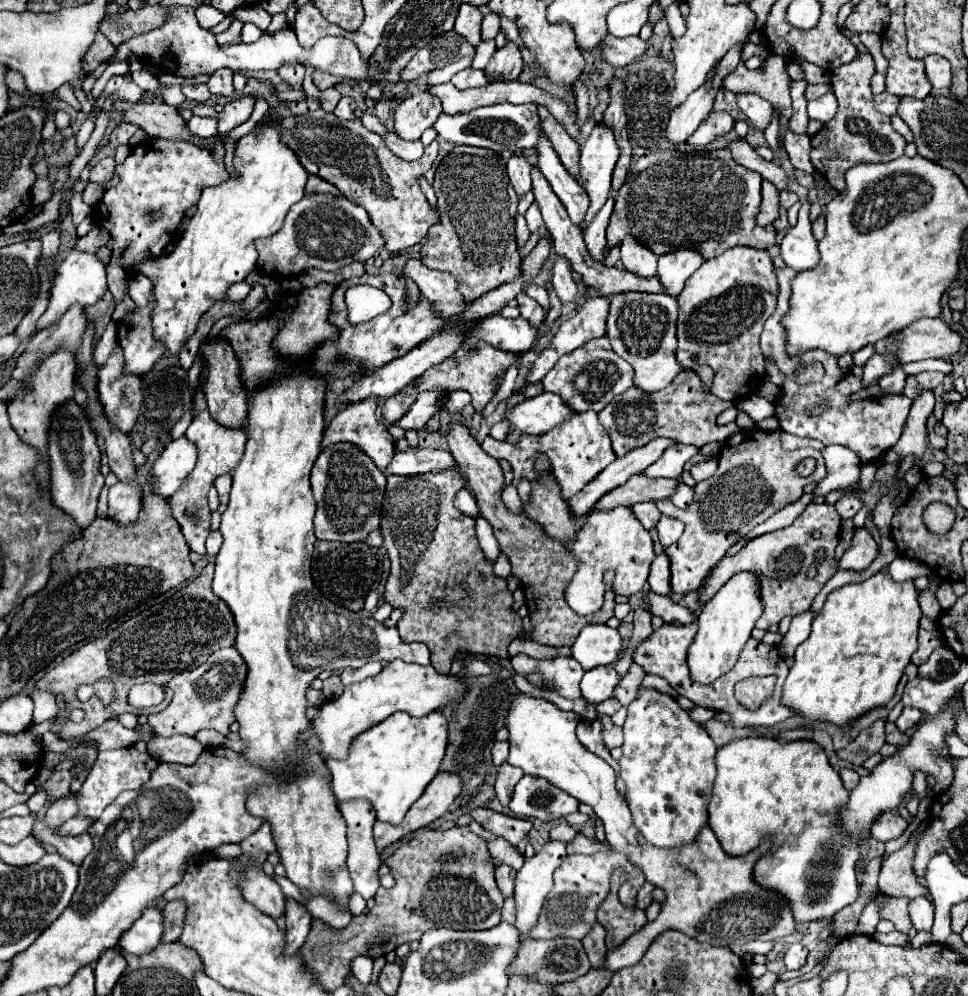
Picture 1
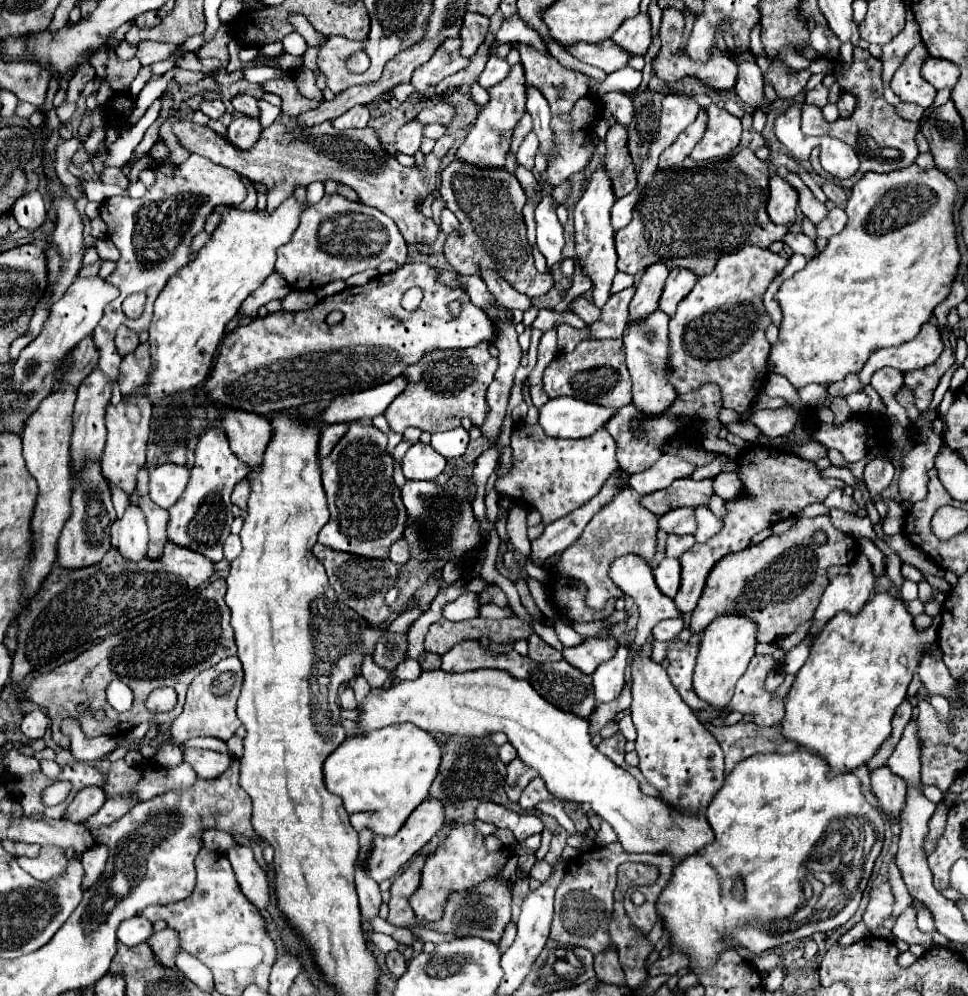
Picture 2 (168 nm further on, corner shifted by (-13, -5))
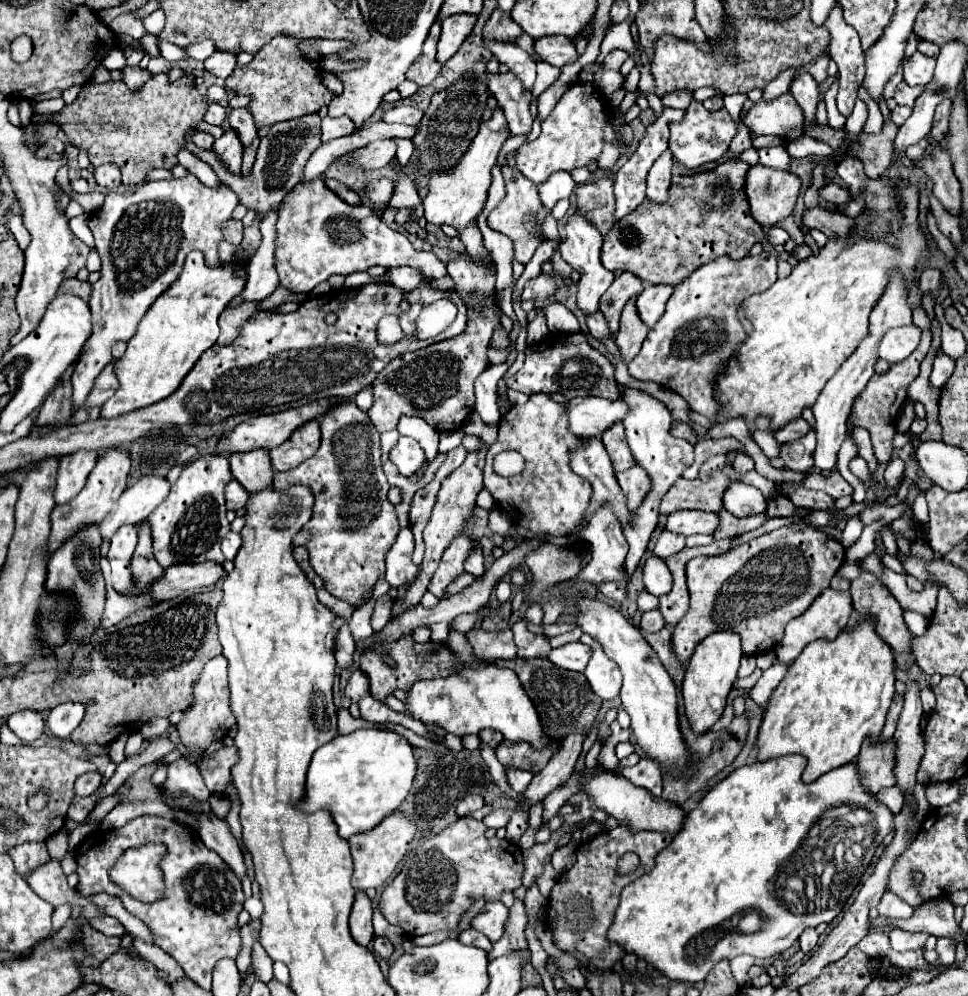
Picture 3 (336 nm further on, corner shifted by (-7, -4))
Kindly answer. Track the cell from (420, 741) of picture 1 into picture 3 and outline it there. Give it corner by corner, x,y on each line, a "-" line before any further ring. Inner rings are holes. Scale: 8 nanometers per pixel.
354,730
348,736
336,736
320,746
308,766
304,798
296,808
304,812
328,810
342,838
372,830
392,814
412,788
416,760
408,740
390,730

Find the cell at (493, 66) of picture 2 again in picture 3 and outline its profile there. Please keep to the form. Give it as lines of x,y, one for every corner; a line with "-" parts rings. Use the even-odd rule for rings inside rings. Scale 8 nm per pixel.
488,74
488,88
498,100
508,128
514,136
528,134
532,128
532,114
530,114
530,90
522,88
522,82
512,74

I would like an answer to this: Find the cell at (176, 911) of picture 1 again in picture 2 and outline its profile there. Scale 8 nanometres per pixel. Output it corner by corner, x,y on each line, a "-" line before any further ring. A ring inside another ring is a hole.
160,929
158,933
154,933
154,937
150,939
150,947
156,955
156,959
160,959
162,965
174,965
174,959
180,951
180,937
176,937
176,931
174,929

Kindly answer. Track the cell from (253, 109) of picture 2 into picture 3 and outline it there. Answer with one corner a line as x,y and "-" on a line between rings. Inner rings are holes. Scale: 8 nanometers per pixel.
234,108
230,112
230,128
238,134
244,148
248,148
256,138
256,126
252,120
252,114
246,108

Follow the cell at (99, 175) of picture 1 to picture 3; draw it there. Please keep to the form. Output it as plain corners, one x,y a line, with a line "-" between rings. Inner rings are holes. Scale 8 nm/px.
104,164
94,168
96,184
104,190
118,190
122,186
122,174
116,164

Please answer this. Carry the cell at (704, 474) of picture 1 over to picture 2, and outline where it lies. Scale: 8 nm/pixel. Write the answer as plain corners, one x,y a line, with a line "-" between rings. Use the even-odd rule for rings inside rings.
718,473
714,479
714,493
720,495
724,501
728,499
734,499
742,493
742,485
740,485
740,479
736,473

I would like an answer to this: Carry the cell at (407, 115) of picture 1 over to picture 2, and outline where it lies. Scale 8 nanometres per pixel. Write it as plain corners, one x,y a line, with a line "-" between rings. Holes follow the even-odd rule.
410,119
404,127
400,127
400,131
396,133
396,149
400,153
406,153
406,155
414,155
420,145
422,145
422,139
424,139
424,123
416,121
416,119

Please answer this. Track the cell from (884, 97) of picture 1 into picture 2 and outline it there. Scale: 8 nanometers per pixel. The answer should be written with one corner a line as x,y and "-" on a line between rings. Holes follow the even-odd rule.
898,103
896,113
900,113
900,117
906,121
920,121
924,117
924,109
920,109
920,105
912,105
912,103

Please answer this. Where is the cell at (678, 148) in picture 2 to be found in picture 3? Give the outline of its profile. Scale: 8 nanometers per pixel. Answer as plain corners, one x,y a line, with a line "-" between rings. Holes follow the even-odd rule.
666,150
648,172
646,196
656,204
668,202
668,188
670,188
670,176
672,176
670,168
672,168
672,154
670,150

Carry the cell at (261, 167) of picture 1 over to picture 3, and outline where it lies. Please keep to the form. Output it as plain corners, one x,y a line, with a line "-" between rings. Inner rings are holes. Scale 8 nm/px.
202,252
188,254
178,280
150,306
138,326
138,332
128,340
124,356
114,360
120,388
106,404
102,404
100,418
110,420
114,416
128,414
132,410
160,402
178,390
180,382
198,362
202,352
206,352
216,342
220,332
220,312
246,286
246,280
234,276
236,268
240,268
238,258
232,264
208,268
204,264

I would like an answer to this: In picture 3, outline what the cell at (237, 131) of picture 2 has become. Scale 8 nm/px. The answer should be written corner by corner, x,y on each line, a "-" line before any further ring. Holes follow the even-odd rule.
226,130
222,138
218,138
212,146
214,154
222,160
222,164
232,174
240,174
242,166
242,144
238,140
238,134
234,130

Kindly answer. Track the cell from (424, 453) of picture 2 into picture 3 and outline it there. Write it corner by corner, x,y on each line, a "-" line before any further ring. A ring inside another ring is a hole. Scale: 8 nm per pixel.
400,436
398,444
390,450
390,462
396,464
402,476
410,478
418,474
418,470
422,470
422,464
426,462
426,458
424,458
424,450
414,438

